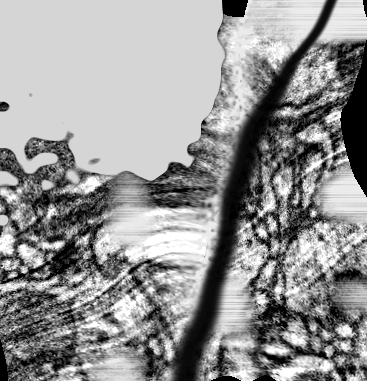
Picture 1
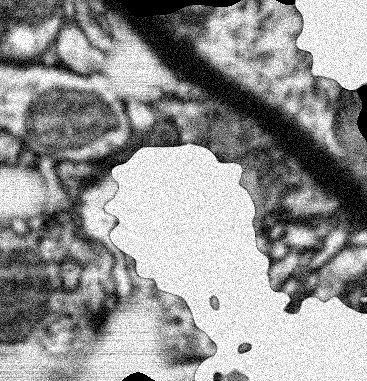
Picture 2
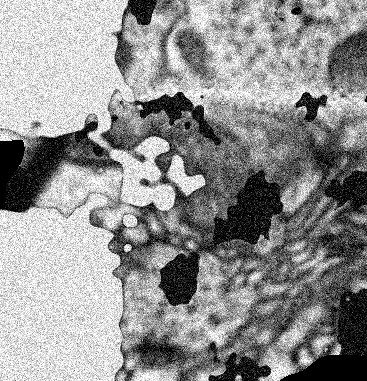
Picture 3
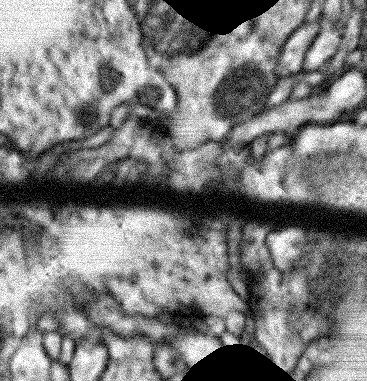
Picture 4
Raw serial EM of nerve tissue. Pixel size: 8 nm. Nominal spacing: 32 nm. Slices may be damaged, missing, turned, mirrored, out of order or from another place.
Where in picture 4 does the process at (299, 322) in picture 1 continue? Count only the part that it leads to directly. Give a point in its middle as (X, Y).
(51, 342)

